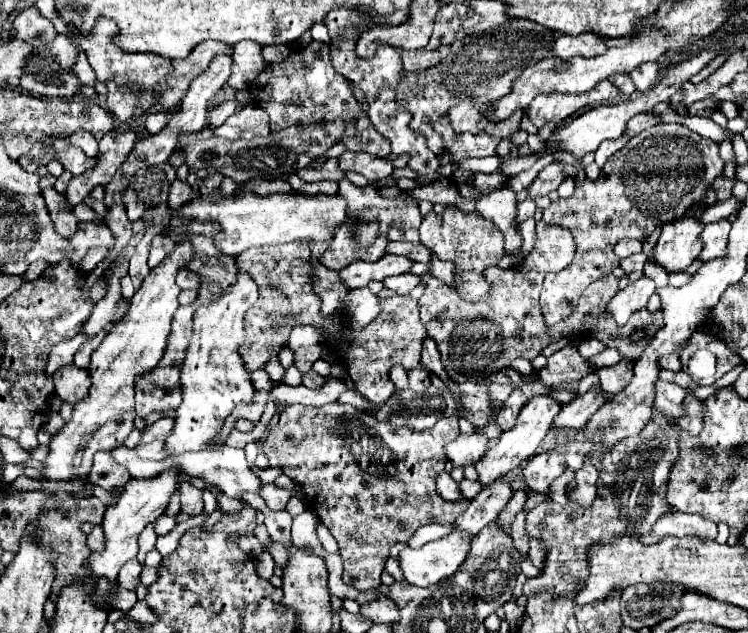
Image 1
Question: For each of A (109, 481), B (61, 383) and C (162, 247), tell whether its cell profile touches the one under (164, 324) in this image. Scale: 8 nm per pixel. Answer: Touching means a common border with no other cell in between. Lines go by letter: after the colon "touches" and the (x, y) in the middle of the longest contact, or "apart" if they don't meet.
A: touches (93, 457)
B: touches (89, 387)
C: touches (164, 256)

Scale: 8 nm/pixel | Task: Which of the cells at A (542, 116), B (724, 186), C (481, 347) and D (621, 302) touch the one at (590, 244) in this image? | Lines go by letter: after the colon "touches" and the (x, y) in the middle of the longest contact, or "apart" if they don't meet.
A: apart
B: touches (715, 179)
C: touches (561, 269)
D: apart

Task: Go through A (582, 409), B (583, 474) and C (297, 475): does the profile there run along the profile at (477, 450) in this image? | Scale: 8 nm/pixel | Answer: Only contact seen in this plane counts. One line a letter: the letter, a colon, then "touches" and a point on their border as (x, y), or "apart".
A: apart
B: apart
C: touches (447, 443)

